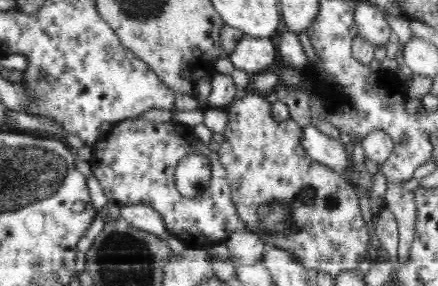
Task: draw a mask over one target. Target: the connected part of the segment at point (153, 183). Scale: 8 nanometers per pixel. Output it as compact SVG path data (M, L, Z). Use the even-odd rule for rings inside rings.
M131 117L113 124L110 131L92 145L89 164L94 176L98 178L106 197L120 207L146 204L155 209L163 217L168 231L182 240L186 247L194 249L208 249L215 247L222 249L230 234L238 229L244 229L243 221L238 217L236 206L232 201L232 190L227 178L227 171L218 159L218 153L203 144L194 134L193 127L176 121L164 123L150 123L141 117ZM188 154L204 154L214 166L211 171L211 182L208 188L194 197L182 197L174 181L175 169L178 162Z

